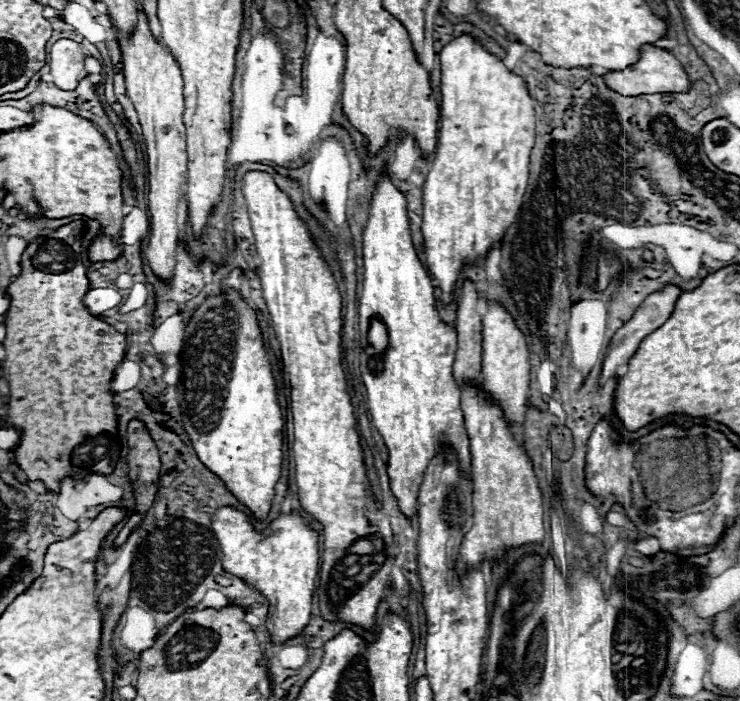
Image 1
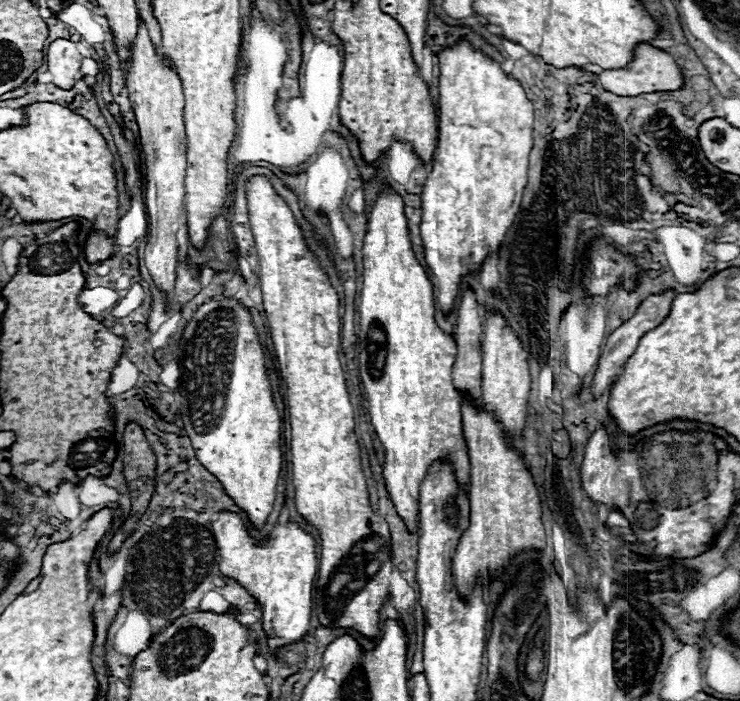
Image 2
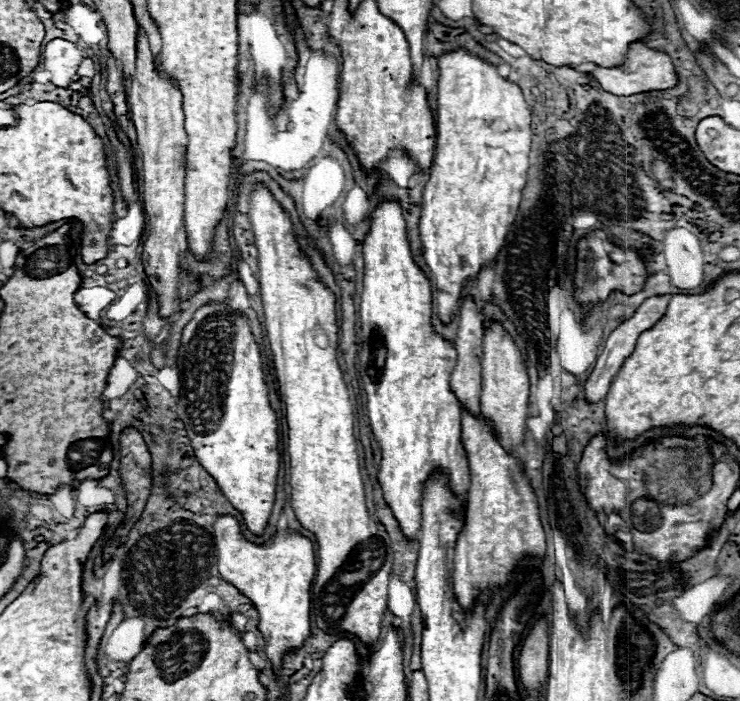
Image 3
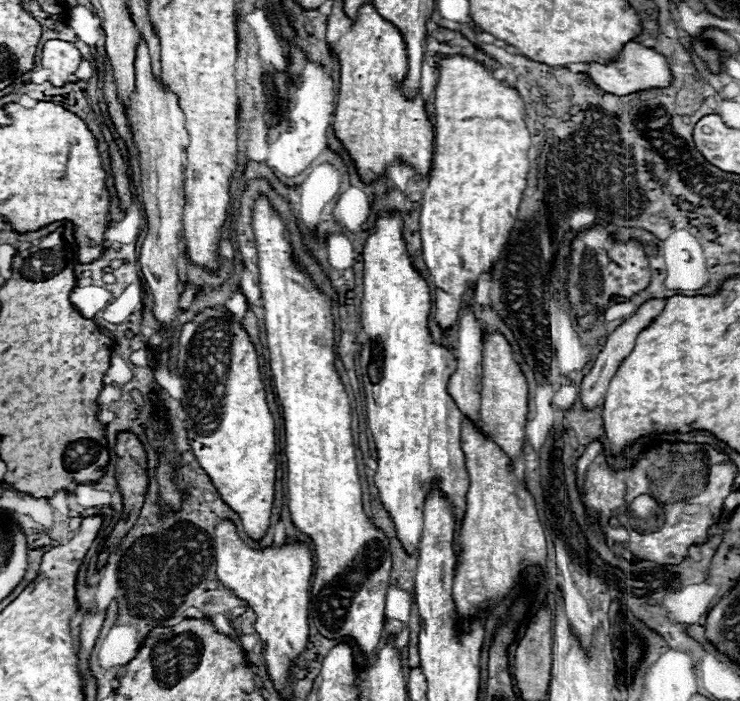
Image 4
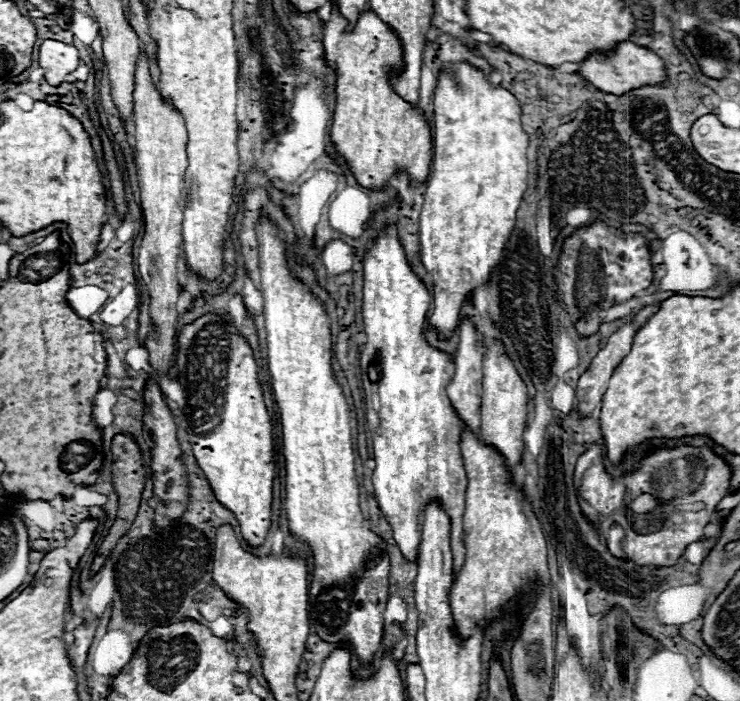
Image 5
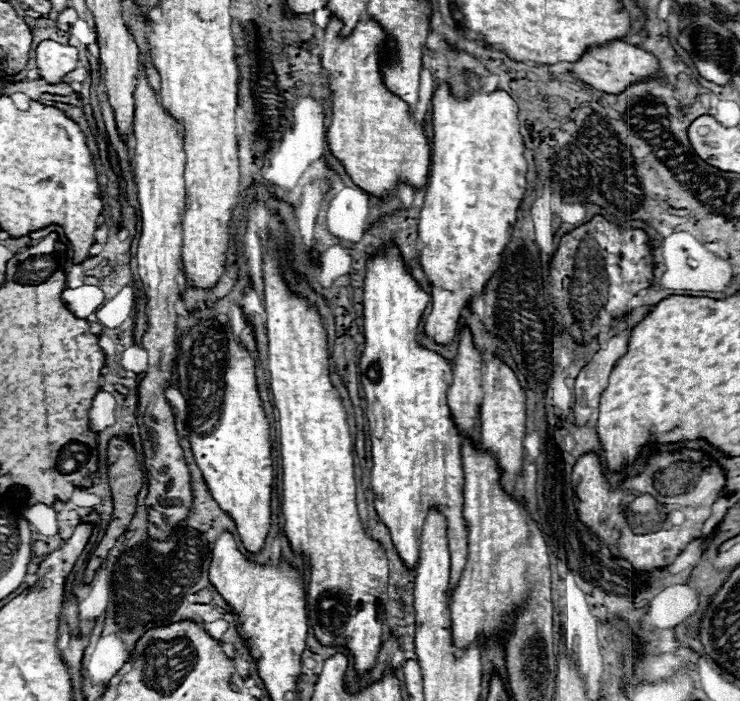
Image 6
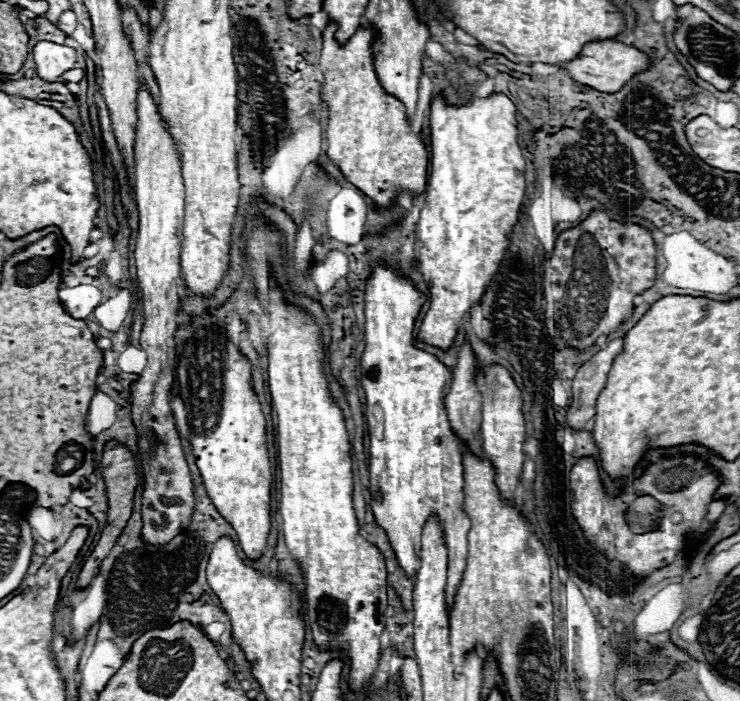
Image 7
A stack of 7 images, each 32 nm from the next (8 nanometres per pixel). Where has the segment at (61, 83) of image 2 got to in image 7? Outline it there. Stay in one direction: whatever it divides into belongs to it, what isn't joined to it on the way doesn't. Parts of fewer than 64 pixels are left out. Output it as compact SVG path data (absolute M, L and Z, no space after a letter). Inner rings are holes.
M42 40L32 48L36 74L46 82L56 82L62 72L72 70L76 64L76 50L64 44Z

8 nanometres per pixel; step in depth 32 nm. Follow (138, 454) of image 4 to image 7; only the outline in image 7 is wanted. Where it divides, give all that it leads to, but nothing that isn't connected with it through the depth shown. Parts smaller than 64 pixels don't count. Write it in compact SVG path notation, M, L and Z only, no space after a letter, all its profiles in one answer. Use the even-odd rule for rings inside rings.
M108 442L108 444L104 446L102 462L100 462L100 464L102 464L102 468L104 468L104 470L102 470L102 480L104 480L106 496L108 496L108 524L106 524L106 528L102 530L102 536L100 536L96 548L94 548L92 554L88 556L86 564L82 566L80 576L78 576L78 580L76 580L76 588L86 588L86 586L92 582L98 564L108 556L110 548L116 544L116 538L120 536L122 528L126 526L126 522L128 522L128 518L130 518L130 514L132 514L134 490L136 490L136 486L140 484L140 474L138 474L138 468L136 468L136 462L134 462L132 454L130 454L124 446L120 446L118 442Z

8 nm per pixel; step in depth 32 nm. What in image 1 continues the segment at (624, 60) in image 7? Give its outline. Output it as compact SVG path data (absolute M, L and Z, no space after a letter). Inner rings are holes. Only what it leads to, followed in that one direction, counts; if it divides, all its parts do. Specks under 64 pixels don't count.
M642 46L638 62L634 62L632 66L628 66L624 70L606 72L606 74L602 74L602 80L610 90L614 90L614 92L618 92L622 96L656 94L656 92L684 92L690 86L688 74L680 66L680 62L668 50L656 48L656 46Z

